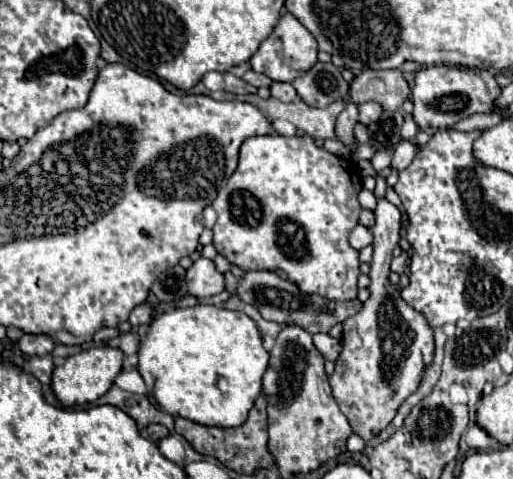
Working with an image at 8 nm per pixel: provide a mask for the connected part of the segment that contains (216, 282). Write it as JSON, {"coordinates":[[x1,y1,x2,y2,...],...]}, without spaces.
{"coordinates":[[199,258,187,270,187,286,189,294,197,298,209,298,225,290,225,278,221,272,217,272,213,260]]}

